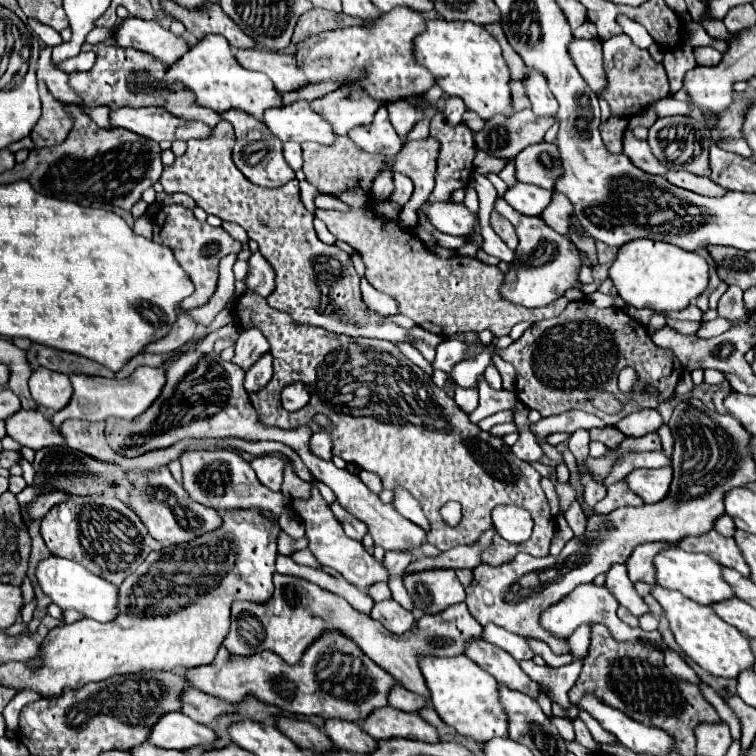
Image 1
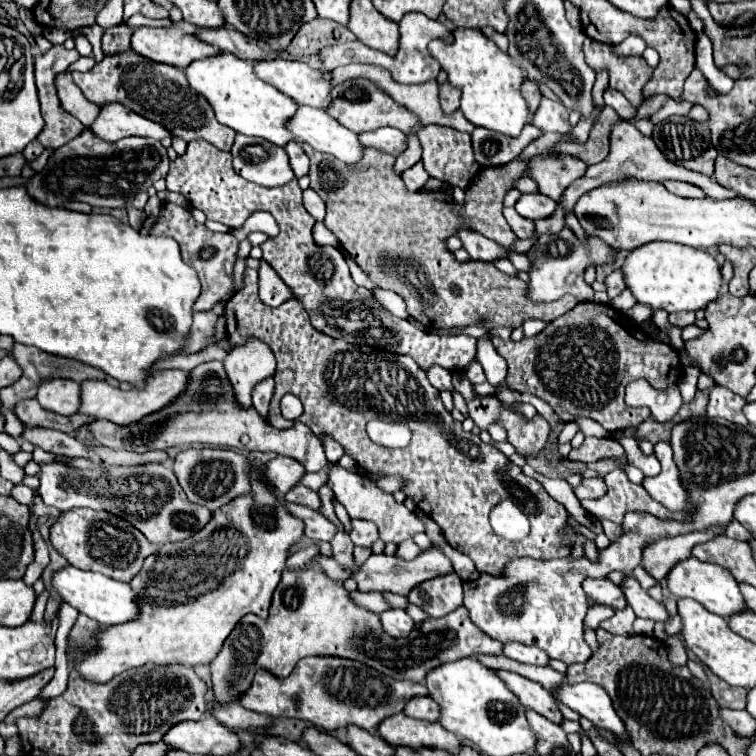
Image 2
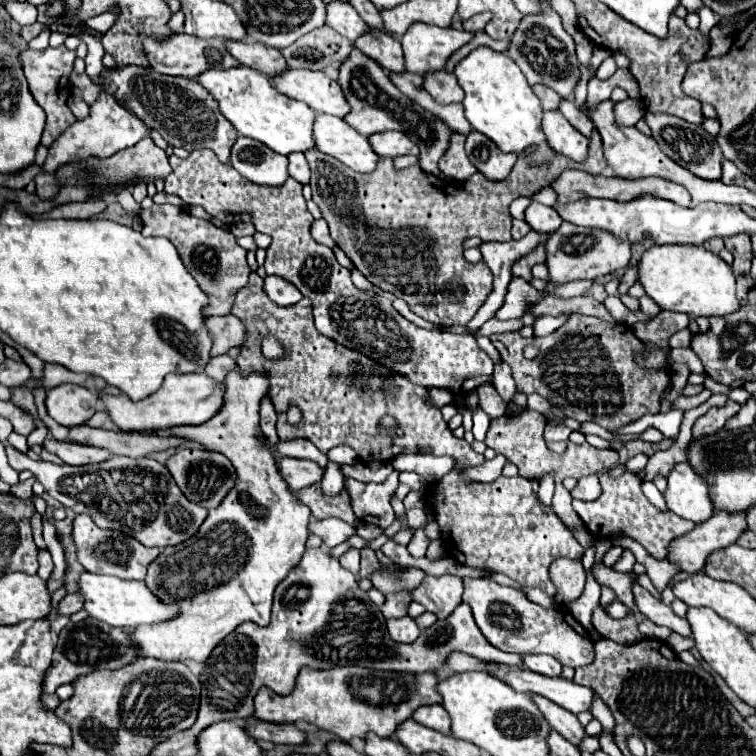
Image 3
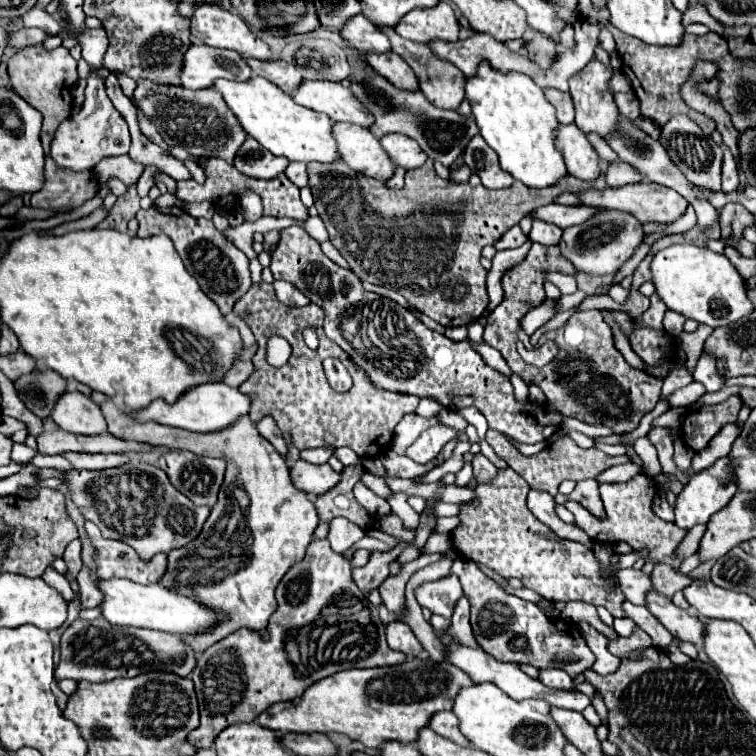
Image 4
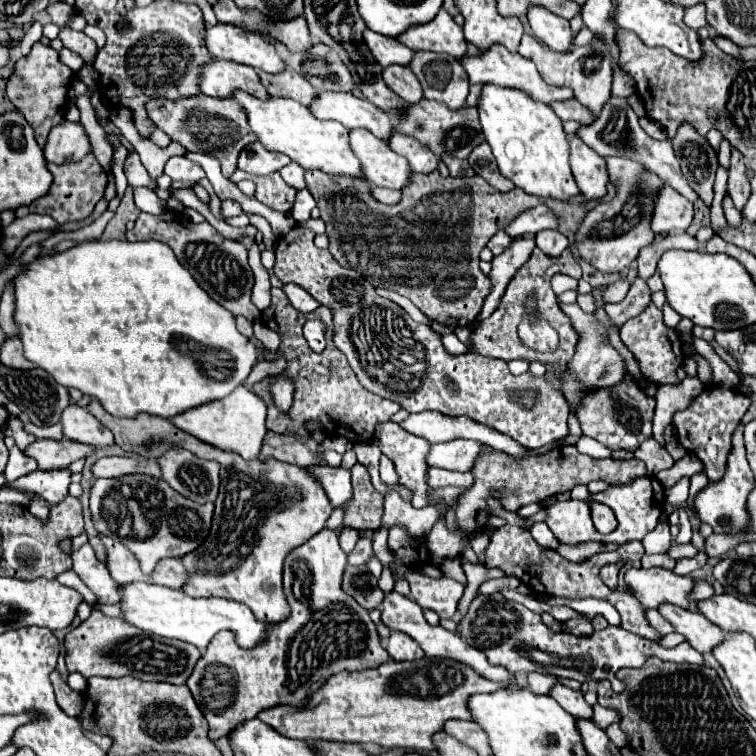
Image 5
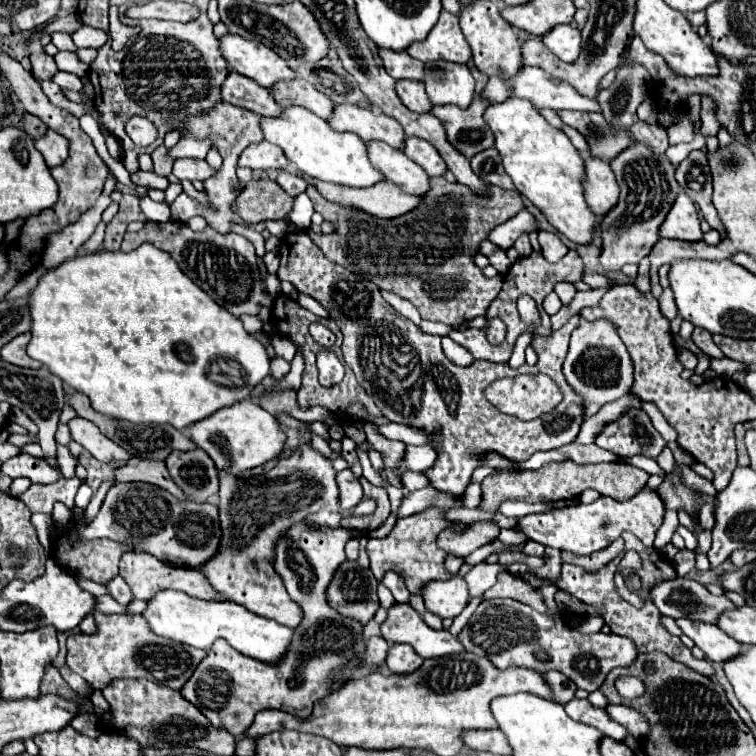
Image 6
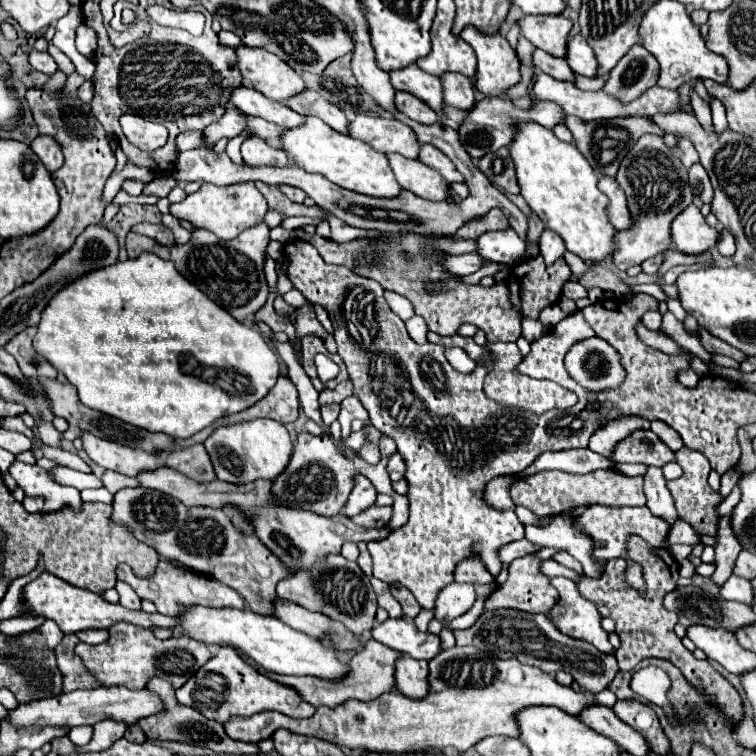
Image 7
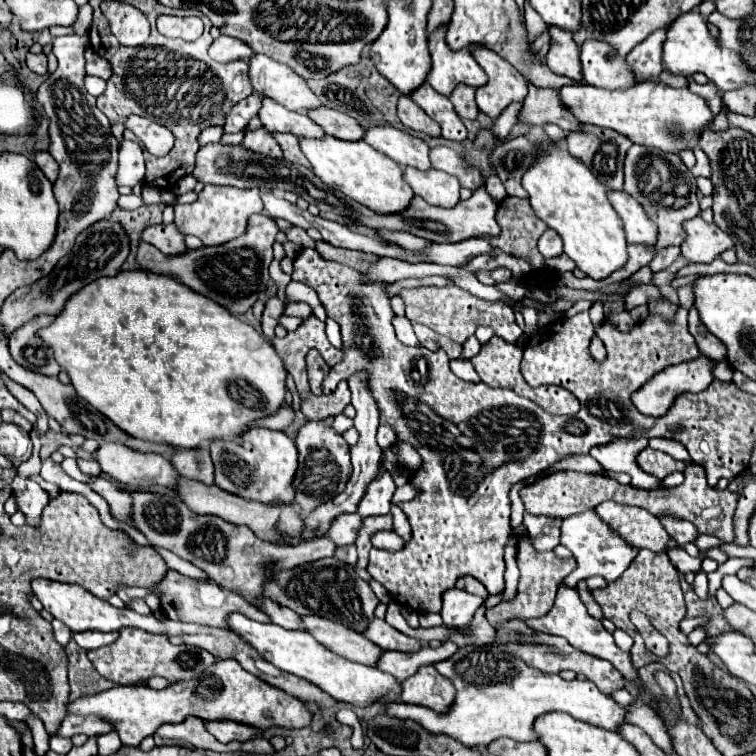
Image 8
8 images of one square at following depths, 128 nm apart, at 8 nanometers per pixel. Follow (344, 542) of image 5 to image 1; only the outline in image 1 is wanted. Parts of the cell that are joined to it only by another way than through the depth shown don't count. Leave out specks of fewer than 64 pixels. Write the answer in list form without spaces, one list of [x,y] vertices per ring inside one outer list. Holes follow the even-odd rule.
[[[188,450],[180,456],[182,464],[182,486],[188,496],[214,510],[232,510],[232,508],[260,508],[270,510],[280,516],[282,512],[294,512],[292,502],[282,496],[282,492],[272,492],[264,488],[252,466],[234,450]]]

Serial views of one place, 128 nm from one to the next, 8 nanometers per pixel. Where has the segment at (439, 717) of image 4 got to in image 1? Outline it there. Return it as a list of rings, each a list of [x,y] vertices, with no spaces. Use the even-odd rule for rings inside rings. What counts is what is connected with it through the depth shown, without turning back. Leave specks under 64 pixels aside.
[[[402,686],[392,688],[388,700],[390,700],[390,706],[400,708],[402,712],[420,712],[422,708],[428,706],[428,700],[424,696],[418,696],[418,694],[414,694]]]

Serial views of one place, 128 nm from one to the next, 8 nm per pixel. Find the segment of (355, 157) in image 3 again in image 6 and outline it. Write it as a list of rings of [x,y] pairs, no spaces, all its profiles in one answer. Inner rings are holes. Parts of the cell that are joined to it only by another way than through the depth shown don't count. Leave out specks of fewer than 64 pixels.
[[[384,142],[368,144],[372,164],[386,176],[386,180],[398,184],[404,192],[414,196],[424,196],[430,186],[430,176],[410,160],[402,150],[396,150]]]

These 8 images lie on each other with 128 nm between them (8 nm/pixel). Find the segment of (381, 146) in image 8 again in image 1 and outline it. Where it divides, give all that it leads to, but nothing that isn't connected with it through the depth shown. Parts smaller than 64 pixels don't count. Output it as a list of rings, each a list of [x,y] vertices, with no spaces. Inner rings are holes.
[[[236,50],[236,60],[246,70],[264,72],[278,92],[296,92],[310,84],[304,72],[298,68],[294,56],[286,52],[266,52],[266,50]]]

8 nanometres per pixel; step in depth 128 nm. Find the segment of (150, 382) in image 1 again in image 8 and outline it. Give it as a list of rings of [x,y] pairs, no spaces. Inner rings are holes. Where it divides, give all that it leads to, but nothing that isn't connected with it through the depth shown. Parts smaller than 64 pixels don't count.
[[[250,428],[244,434],[244,444],[210,444],[212,462],[216,468],[216,486],[236,494],[244,500],[254,500],[262,504],[292,504],[296,488],[292,486],[298,470],[298,450],[296,444],[278,430]]]

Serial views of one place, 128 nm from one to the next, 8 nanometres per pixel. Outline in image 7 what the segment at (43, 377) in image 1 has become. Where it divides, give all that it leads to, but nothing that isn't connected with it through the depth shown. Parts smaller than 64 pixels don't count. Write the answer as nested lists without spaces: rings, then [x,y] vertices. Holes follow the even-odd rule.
[[[82,434],[84,440],[84,450],[86,454],[102,468],[120,472],[124,476],[136,478],[140,472],[146,470],[156,470],[160,468],[160,456],[152,452],[144,452],[140,448],[128,448],[122,444],[116,444],[112,440],[96,438],[92,434]]]

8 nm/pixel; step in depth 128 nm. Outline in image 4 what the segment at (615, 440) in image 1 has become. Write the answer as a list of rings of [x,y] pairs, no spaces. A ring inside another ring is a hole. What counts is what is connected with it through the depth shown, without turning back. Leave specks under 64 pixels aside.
[[[488,430],[486,442],[494,448],[498,458],[502,458],[514,472],[518,472],[528,482],[528,486],[532,490],[542,490],[542,492],[548,492],[552,496],[558,494],[558,486],[560,486],[562,480],[580,482],[580,480],[586,480],[586,478],[596,478],[600,472],[604,472],[610,466],[630,462],[628,456],[616,456],[614,458],[614,456],[608,456],[608,454],[596,450],[596,448],[582,450],[570,436],[560,438],[560,442],[552,442],[548,448],[544,448],[536,456],[520,456],[520,452],[516,452],[516,448],[512,448],[512,444],[508,444],[508,440],[496,430]]]

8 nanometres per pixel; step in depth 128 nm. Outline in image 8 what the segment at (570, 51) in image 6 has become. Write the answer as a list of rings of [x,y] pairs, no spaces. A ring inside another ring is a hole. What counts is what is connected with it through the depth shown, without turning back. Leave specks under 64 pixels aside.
[[[586,40],[580,48],[580,60],[582,60],[584,82],[590,86],[606,88],[606,90],[628,90],[638,84],[632,68],[626,64],[624,56],[618,56],[616,50],[602,40]]]

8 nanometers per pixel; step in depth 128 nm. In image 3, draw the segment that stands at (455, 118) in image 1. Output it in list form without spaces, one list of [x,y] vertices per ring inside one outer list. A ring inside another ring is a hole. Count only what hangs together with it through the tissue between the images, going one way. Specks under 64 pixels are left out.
[[[446,70],[426,72],[424,74],[424,90],[438,102],[438,104],[452,104],[464,100],[464,90],[458,86],[456,76]]]

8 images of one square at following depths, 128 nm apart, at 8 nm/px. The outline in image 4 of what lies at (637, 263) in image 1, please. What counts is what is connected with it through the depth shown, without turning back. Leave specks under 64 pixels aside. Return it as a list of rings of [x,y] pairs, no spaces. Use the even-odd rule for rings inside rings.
[[[672,244],[654,256],[650,268],[664,304],[698,324],[720,328],[752,314],[754,304],[746,296],[746,282],[724,254],[692,244]]]

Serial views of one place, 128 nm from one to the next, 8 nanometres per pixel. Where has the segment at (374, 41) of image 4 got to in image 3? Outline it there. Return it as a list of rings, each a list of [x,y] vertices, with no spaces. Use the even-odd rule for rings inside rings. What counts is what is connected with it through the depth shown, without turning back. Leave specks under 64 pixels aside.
[[[332,2],[332,4],[326,6],[326,12],[328,12],[326,14],[326,24],[332,26],[338,34],[346,36],[352,42],[370,32],[368,24],[360,18],[360,14],[350,4]]]

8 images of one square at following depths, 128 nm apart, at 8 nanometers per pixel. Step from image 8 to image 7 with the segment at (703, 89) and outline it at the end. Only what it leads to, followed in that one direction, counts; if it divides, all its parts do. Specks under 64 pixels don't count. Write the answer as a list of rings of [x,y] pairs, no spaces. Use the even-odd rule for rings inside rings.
[[[710,96],[710,110],[712,110],[712,124],[714,124],[714,130],[716,130],[716,132],[724,132],[724,130],[728,128],[726,110],[724,110],[722,102],[716,100],[714,96]]]

